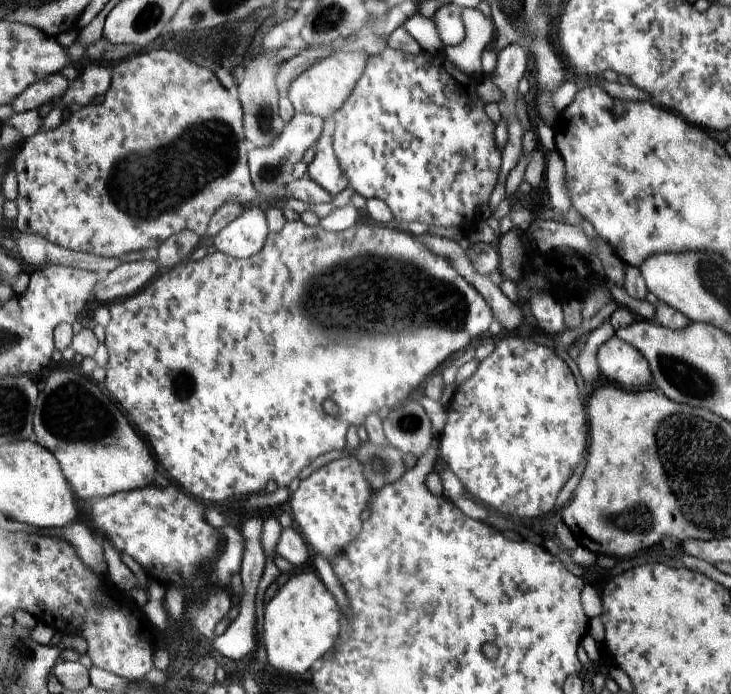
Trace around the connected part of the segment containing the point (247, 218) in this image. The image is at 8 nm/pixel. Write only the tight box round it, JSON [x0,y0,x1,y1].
[214,207,268,259]

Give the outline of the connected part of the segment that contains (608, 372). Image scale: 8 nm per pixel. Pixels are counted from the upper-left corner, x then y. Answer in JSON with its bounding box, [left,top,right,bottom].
[596,335,652,388]

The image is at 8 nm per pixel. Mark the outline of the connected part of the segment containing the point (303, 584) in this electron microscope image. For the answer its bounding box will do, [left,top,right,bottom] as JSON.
[263,572,342,674]

